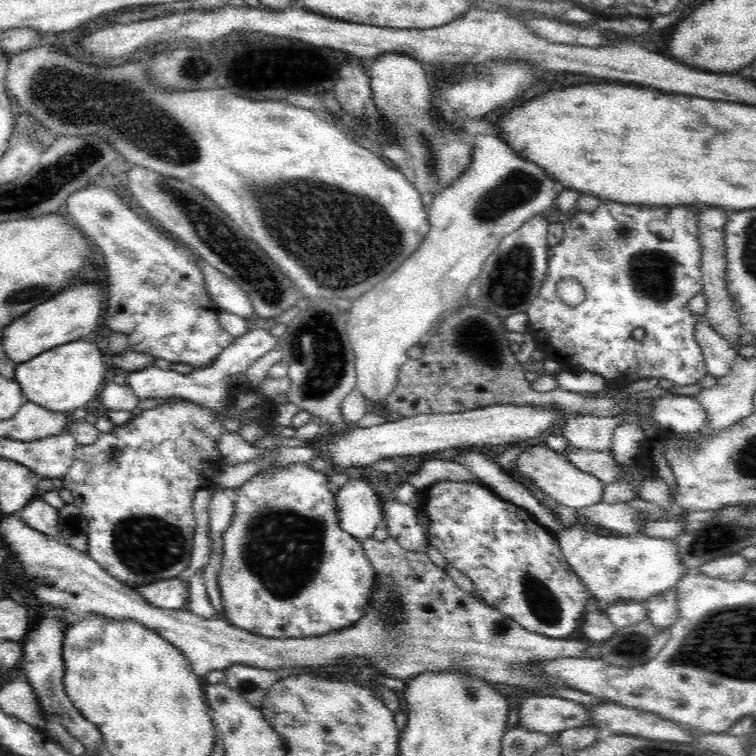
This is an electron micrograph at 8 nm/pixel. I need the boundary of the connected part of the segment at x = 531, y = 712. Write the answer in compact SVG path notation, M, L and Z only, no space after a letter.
M552 695L520 699L516 720L530 731L555 737L566 729L589 725L588 709L584 705Z

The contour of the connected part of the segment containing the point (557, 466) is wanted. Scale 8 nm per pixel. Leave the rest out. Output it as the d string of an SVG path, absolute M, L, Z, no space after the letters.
M544 444L523 450L511 470L522 482L536 486L536 489L542 490L544 494L547 494L559 504L572 509L590 508L590 506L598 504L602 500L604 485L598 479L578 470L576 466L570 465L570 461L564 457L564 454L555 452Z

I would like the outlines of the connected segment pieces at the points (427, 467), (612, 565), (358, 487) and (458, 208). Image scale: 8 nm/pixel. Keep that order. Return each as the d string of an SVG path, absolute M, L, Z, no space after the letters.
M428 460L414 474L404 475L405 481L419 490L434 485L436 482L466 482L483 485L465 466L452 460Z
M572 526L561 530L557 539L566 564L572 567L589 594L604 604L614 604L618 600L645 604L656 595L675 588L688 573L679 557L676 541L667 538L640 534L619 536Z
M350 478L346 486L335 493L335 502L340 528L358 540L372 537L374 530L384 523L383 502L378 491L361 478Z
M484 134L484 136L476 136L474 138L474 152L472 152L472 162L468 164L468 168L450 184L446 186L440 194L434 196L432 203L426 208L427 219L429 222L428 234L425 234L424 240L420 243L420 248L406 259L388 278L384 278L383 281L376 283L370 290L367 290L361 297L352 300L347 315L347 333L350 337L350 342L353 346L355 354L355 371L357 374L356 389L363 393L364 398L367 398L370 406L382 406L384 400L394 392L394 386L398 384L398 374L400 373L400 366L409 359L408 348L412 348L414 345L420 345L422 336L431 334L436 326L436 323L442 317L444 312L448 312L450 308L456 309L458 306L463 305L466 300L466 290L468 286L473 284L473 280L479 277L480 271L484 261L496 251L500 241L506 236L512 234L517 228L520 228L525 222L536 216L537 214L543 214L545 210L552 208L555 204L555 198L558 196L560 190L556 186L556 182L548 176L544 176L544 172L540 168L536 168L536 164L532 162L526 162L522 160L504 140L500 140L498 134Z

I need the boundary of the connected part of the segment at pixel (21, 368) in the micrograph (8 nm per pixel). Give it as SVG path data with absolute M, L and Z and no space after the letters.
M76 339L15 365L15 380L21 386L26 400L48 410L70 414L73 410L85 408L92 398L96 398L96 392L104 383L107 368L104 350L94 342Z

